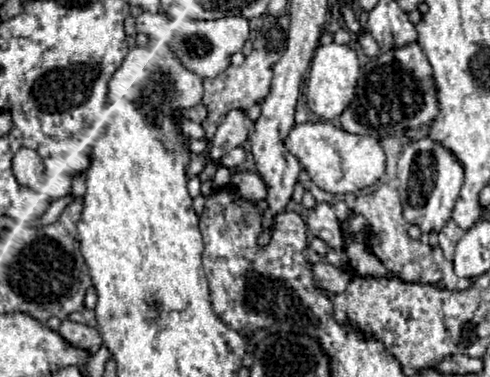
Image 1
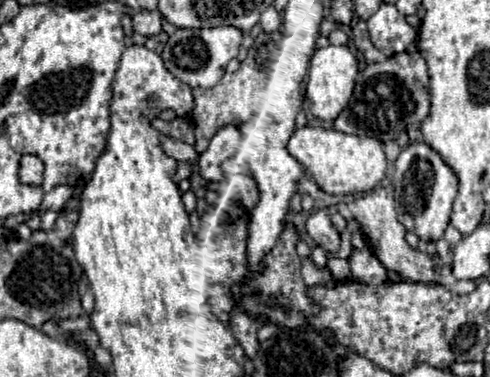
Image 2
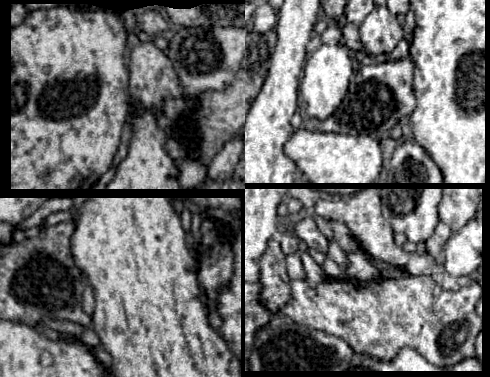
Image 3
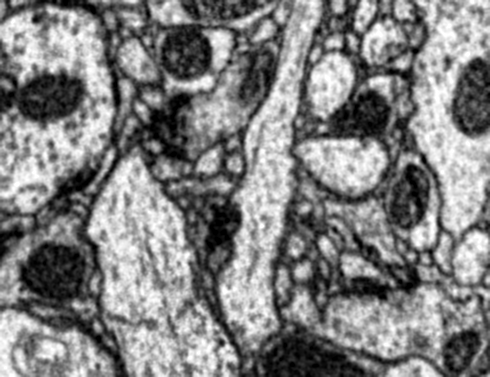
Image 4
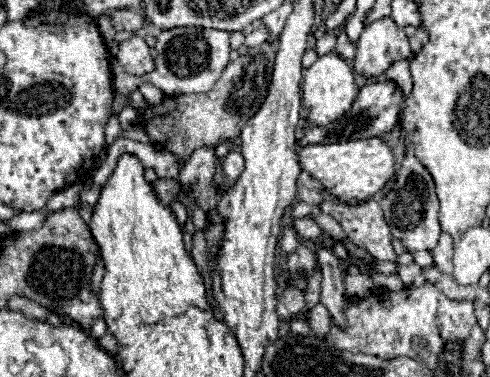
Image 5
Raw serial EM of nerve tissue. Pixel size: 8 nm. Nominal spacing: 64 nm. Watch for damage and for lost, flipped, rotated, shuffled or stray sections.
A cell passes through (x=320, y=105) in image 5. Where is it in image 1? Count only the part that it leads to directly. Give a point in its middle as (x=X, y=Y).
(x=335, y=69)

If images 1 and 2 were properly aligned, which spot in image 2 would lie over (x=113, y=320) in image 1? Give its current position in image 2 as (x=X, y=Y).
(x=109, y=328)

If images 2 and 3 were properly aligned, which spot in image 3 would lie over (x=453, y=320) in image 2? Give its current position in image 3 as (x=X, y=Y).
(x=445, y=314)

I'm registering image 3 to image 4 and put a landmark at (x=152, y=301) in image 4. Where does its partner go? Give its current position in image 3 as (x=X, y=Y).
(x=148, y=313)

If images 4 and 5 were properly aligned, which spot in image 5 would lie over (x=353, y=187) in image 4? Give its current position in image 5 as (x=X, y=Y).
(x=353, y=189)

